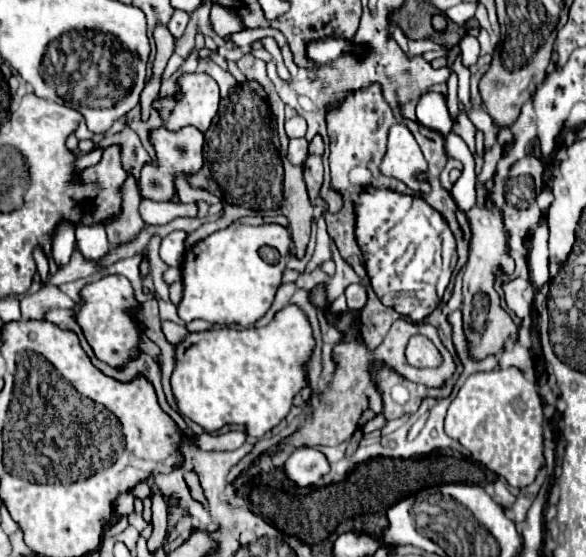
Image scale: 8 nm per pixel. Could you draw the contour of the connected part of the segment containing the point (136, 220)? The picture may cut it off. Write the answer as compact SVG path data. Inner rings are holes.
M133 174L127 176L125 184L121 186L121 214L117 218L109 218L105 222L107 238L111 244L127 244L137 238L145 222L139 216L139 190L137 190L137 178Z

